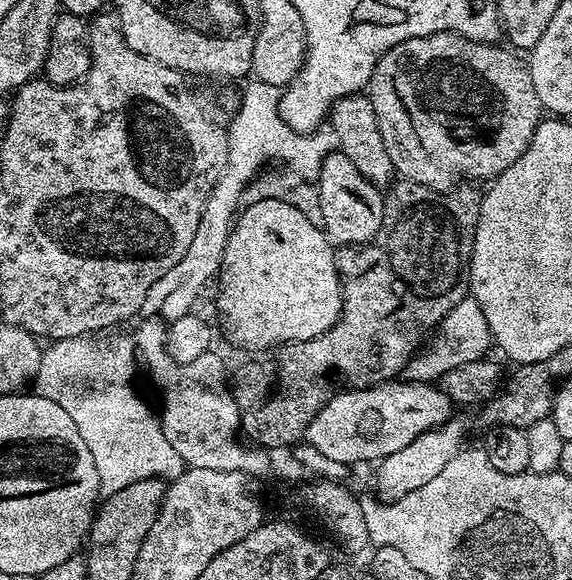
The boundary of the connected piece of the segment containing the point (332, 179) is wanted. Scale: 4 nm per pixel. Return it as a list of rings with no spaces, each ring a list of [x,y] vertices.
[[[338,150],[331,152],[321,166],[317,177],[321,202],[321,227],[327,239],[335,246],[362,246],[381,230],[384,193],[374,188],[345,154]]]

